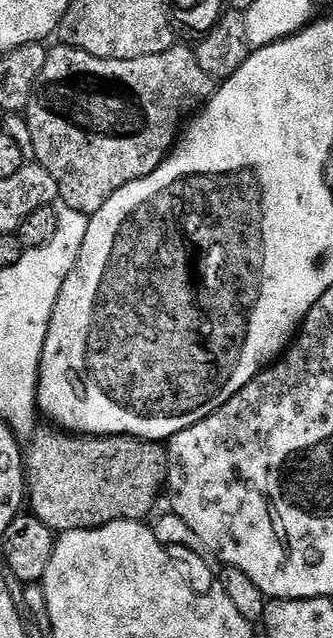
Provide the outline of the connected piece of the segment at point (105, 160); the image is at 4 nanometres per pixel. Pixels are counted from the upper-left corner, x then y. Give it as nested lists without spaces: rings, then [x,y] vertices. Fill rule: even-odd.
[[[177,43],[158,55],[125,61],[95,57],[69,45],[53,45],[48,49],[46,63],[26,110],[27,127],[33,136],[36,152],[35,164],[54,175],[60,188],[59,200],[63,204],[91,215],[102,208],[110,195],[150,175],[162,164],[178,140],[182,129],[180,120],[207,102],[214,92],[214,81],[198,67],[195,52],[183,43]]]

